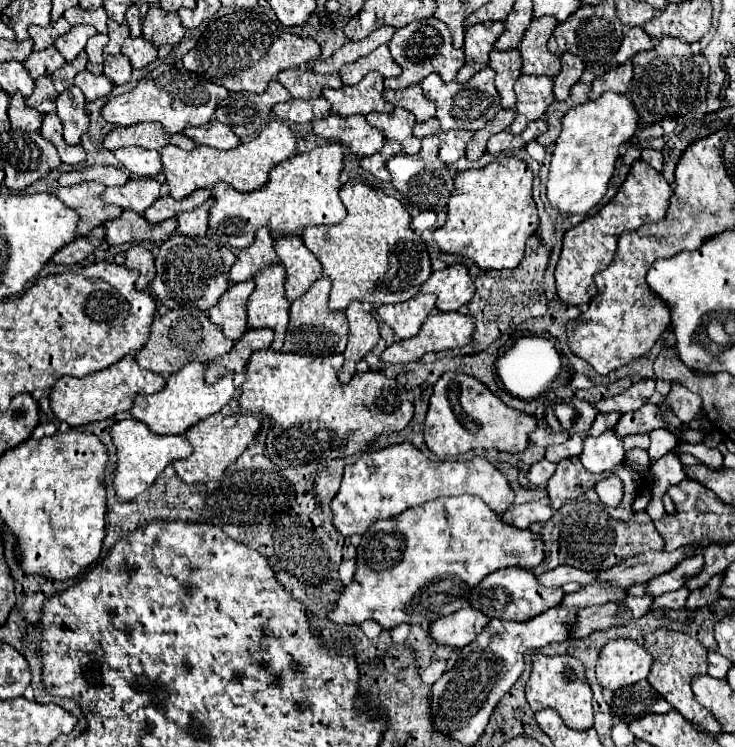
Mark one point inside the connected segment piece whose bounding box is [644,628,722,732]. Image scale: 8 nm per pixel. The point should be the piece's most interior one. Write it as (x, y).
(678, 657)

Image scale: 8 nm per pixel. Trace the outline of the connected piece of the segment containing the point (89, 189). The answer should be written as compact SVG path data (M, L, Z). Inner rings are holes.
M84 182L84 184L60 188L56 192L56 196L66 206L76 210L76 214L80 216L80 222L76 228L78 236L86 236L92 228L96 228L112 218L118 218L122 214L122 210L118 206L104 204L100 200L102 192L104 192L104 186L98 182Z

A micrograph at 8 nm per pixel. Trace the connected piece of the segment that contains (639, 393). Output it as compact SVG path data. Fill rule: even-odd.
M646 378L646 380L640 380L636 382L634 386L630 386L628 390L616 394L616 396L610 396L610 398L602 398L598 400L594 406L600 410L600 412L632 412L632 410L640 410L640 406L644 406L644 402L654 394L654 380L652 378Z

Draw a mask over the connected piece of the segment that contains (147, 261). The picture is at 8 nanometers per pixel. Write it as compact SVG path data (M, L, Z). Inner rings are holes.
M132 246L128 252L126 252L126 262L124 266L128 268L134 268L140 272L138 280L136 280L136 290L144 290L156 276L156 270L154 270L154 256L152 252L144 250L142 246Z

